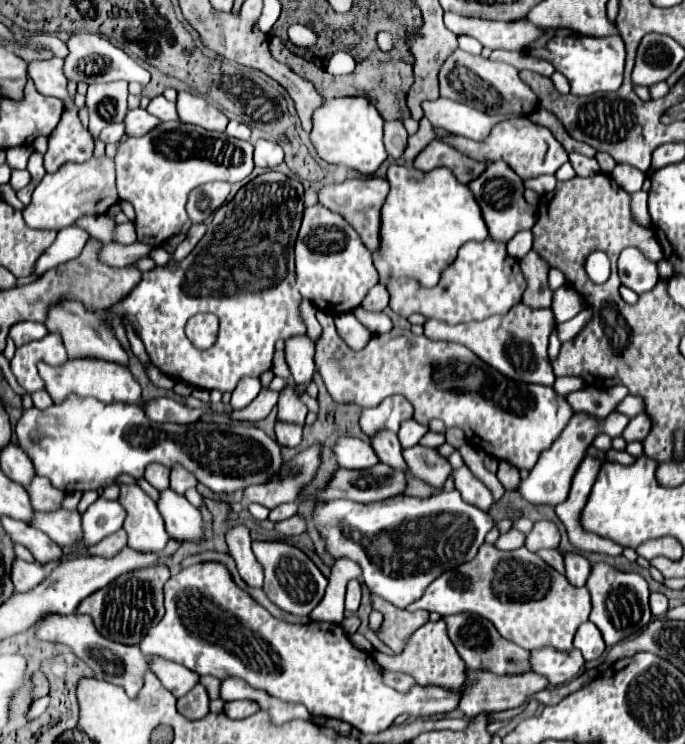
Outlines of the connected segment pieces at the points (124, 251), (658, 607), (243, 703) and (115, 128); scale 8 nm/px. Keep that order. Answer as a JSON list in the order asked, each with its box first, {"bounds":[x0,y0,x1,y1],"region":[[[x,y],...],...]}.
[{"bounds":[101,242,157,266],"region":[[[135,242],[135,244],[105,244],[101,250],[101,260],[109,262],[111,266],[127,266],[129,262],[147,258],[151,250],[155,250],[157,246],[151,244],[143,244],[143,242]]]},{"bounds":[651,594,669,618],"region":[[[651,594],[651,612],[653,612],[653,618],[663,618],[669,610],[669,604],[667,604],[667,598],[663,594]]]},{"bounds":[225,700,259,718],"region":[[[237,700],[237,702],[227,702],[225,704],[225,714],[229,718],[245,718],[245,716],[251,716],[259,710],[259,706],[255,702],[249,702],[249,700]]]},{"bounds":[101,122,125,144],"region":[[[123,122],[113,124],[113,126],[107,126],[107,128],[101,132],[101,140],[103,140],[105,144],[109,144],[109,142],[119,142],[123,136],[125,136],[125,124],[123,124]]]}]

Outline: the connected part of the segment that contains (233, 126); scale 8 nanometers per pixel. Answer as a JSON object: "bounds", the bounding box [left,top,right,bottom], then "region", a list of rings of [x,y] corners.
{"bounds":[225,120,251,140],"region":[[[229,120],[225,132],[233,138],[239,138],[239,140],[249,140],[251,138],[251,128],[247,124],[239,122],[239,120]]]}

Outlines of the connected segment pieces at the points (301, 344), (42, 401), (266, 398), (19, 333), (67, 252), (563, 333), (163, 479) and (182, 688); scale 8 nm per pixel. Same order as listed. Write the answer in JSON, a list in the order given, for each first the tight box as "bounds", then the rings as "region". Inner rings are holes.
[{"bounds":[285,336,315,384],"region":[[[309,336],[289,338],[285,342],[285,360],[291,368],[295,384],[309,384],[315,372],[313,364],[313,340]]]},{"bounds":[31,390,53,410],"region":[[[41,390],[41,392],[33,392],[31,398],[33,398],[35,408],[39,408],[39,410],[47,410],[49,406],[53,406],[53,400],[51,400],[51,396],[49,396],[45,390]]]},{"bounds":[233,388,281,422],"region":[[[263,388],[259,392],[259,396],[249,406],[245,406],[243,410],[235,410],[233,418],[235,420],[249,420],[249,422],[257,422],[257,420],[267,418],[267,414],[273,410],[273,406],[279,400],[279,394],[281,392],[273,392],[269,388]]]},{"bounds":[9,322,49,346],"region":[[[17,322],[11,326],[11,332],[9,332],[9,336],[15,340],[17,346],[23,346],[25,342],[41,340],[47,334],[49,334],[49,330],[43,322]]]},{"bounds":[31,226,89,276],"region":[[[71,226],[71,228],[61,230],[57,234],[55,244],[49,246],[45,250],[45,254],[37,260],[35,270],[33,270],[31,276],[41,276],[41,274],[45,274],[47,270],[51,270],[51,268],[55,268],[59,264],[77,258],[81,254],[81,250],[83,250],[83,244],[85,244],[83,238],[87,242],[89,234],[83,228],[79,228],[79,226]]]},{"bounds":[559,306,593,342],"region":[[[585,306],[573,320],[565,322],[565,324],[559,324],[559,340],[565,342],[565,340],[571,340],[575,338],[585,326],[587,322],[593,318],[593,310],[589,306]]]},{"bounds":[145,464,169,492],"region":[[[149,464],[147,472],[145,472],[145,480],[155,486],[159,492],[169,488],[169,468],[161,466],[161,464]]]},{"bounds":[149,656,199,698],"region":[[[149,656],[149,662],[153,662],[153,672],[163,682],[163,686],[169,688],[177,698],[185,696],[199,684],[199,676],[181,664],[173,664],[157,656]]]}]

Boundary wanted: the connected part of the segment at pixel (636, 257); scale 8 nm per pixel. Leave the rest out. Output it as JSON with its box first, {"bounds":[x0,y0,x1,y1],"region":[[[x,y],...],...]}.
{"bounds":[619,248,657,294],"region":[[[625,248],[619,256],[619,278],[637,294],[645,294],[655,288],[657,264],[649,262],[637,248]]]}

